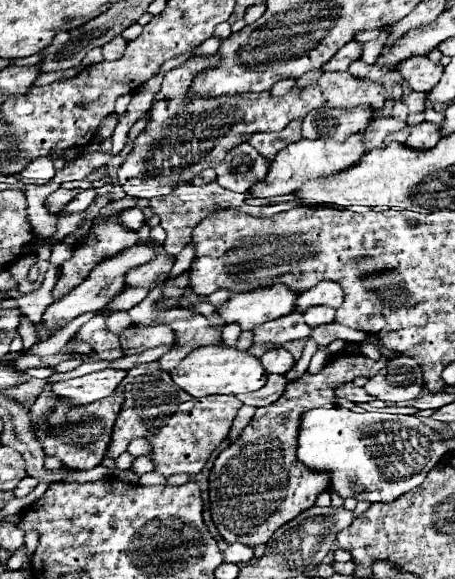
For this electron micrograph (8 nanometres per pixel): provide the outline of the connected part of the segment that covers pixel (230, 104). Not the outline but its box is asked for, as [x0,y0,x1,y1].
[118,55,384,199]

